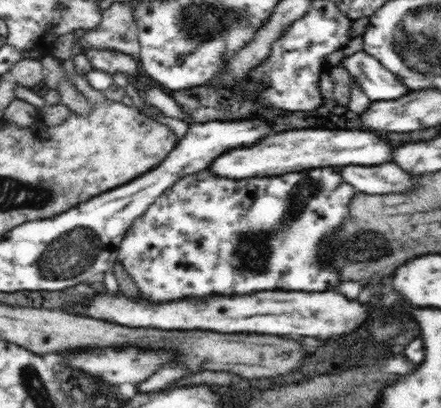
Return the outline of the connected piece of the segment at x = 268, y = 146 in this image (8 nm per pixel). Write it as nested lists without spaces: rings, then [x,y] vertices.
[[[288,130],[282,134],[266,136],[258,140],[256,146],[232,150],[222,154],[208,166],[209,172],[218,177],[242,180],[245,178],[262,178],[262,176],[276,176],[296,170],[310,170],[310,168],[324,168],[324,166],[346,166],[346,164],[362,164],[372,166],[376,162],[392,162],[392,146],[378,138],[374,132],[360,132],[360,130]]]

